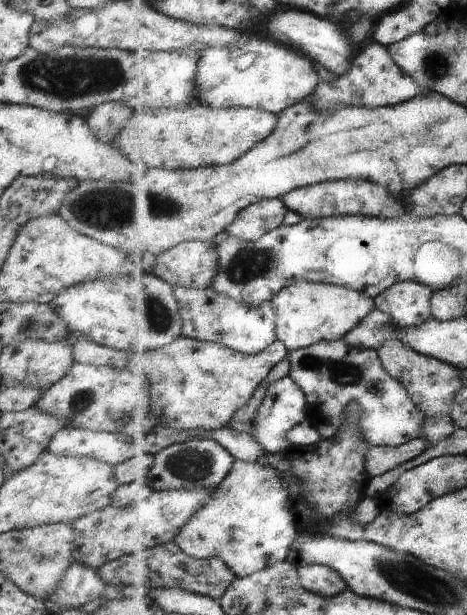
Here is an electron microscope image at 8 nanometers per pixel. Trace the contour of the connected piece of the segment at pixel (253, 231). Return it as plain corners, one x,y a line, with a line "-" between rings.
264,199
250,205
230,226
230,235
245,241
260,240
267,232
286,224
289,208
284,199

